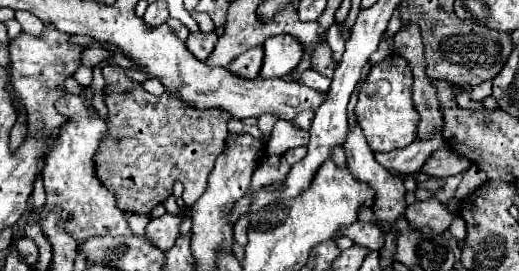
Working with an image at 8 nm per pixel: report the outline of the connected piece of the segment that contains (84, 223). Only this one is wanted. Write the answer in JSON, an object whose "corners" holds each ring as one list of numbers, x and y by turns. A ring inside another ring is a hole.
{"corners":[[83,90,79,94,65,92,55,102,55,108,59,114,67,118,67,122,59,128,57,142,51,150,47,150,45,156,43,164,43,180,47,192,45,210,49,210,51,204,61,206,65,230,79,244,85,238,93,236,131,236,133,232,127,224,127,214,115,206,115,196,99,180,95,180,93,172,93,158,95,150,99,150,99,138,107,134,105,120,99,116,95,108,87,104]]}

